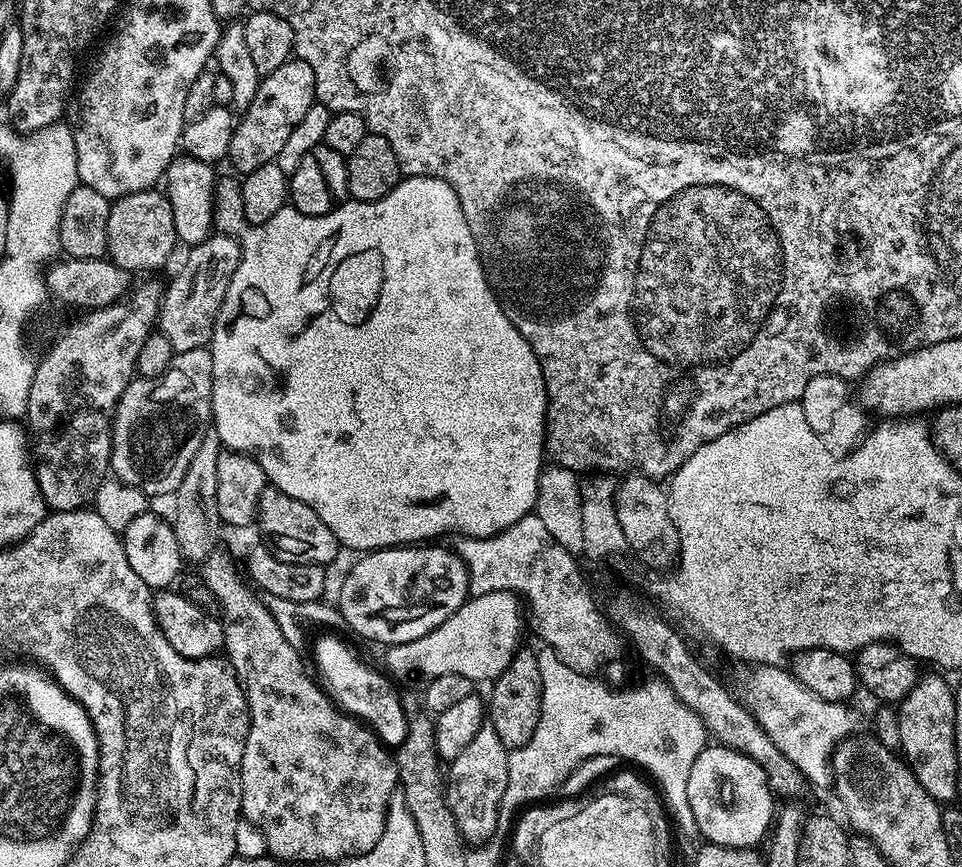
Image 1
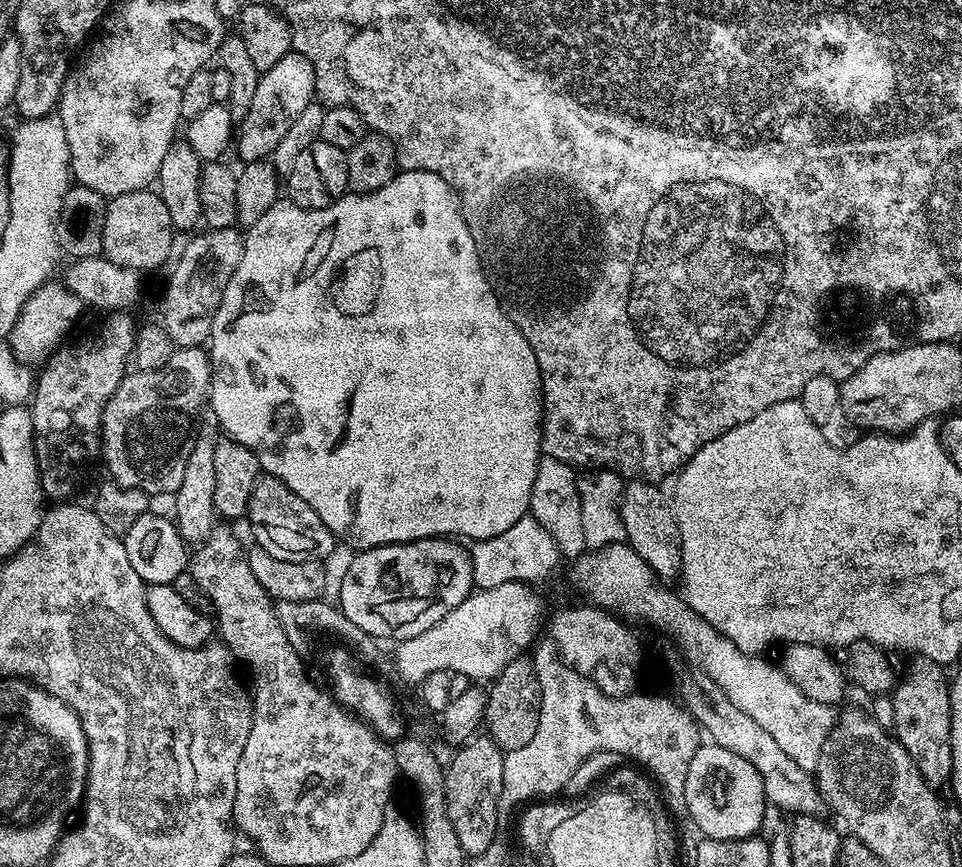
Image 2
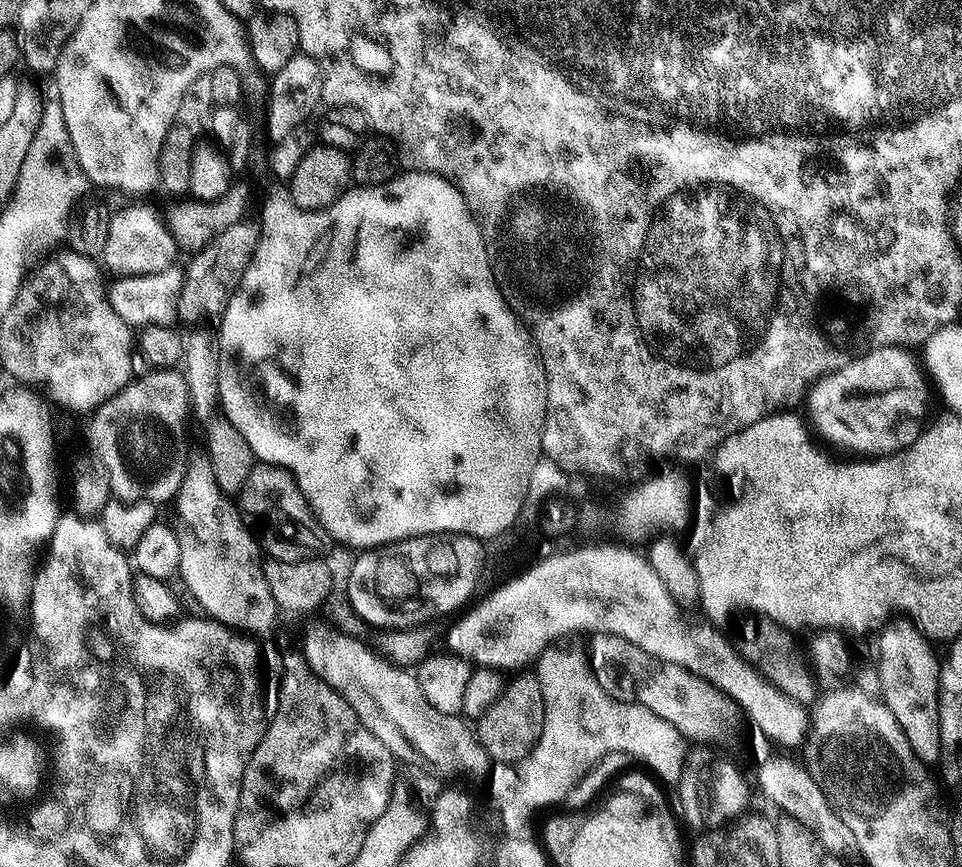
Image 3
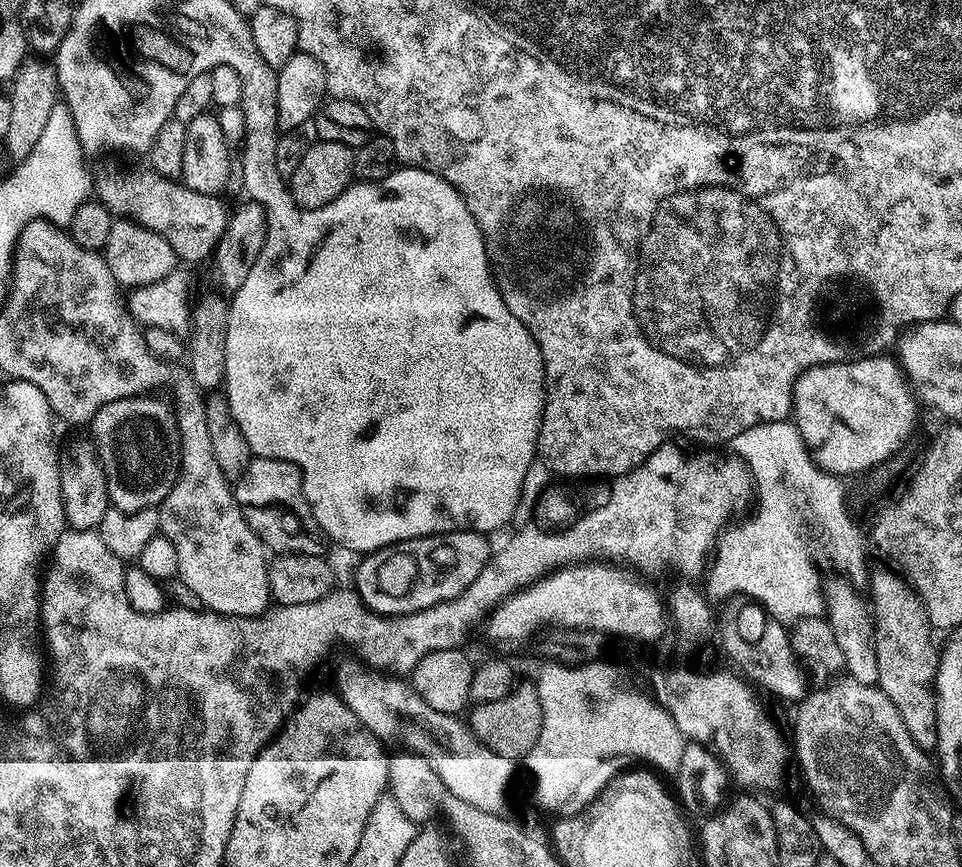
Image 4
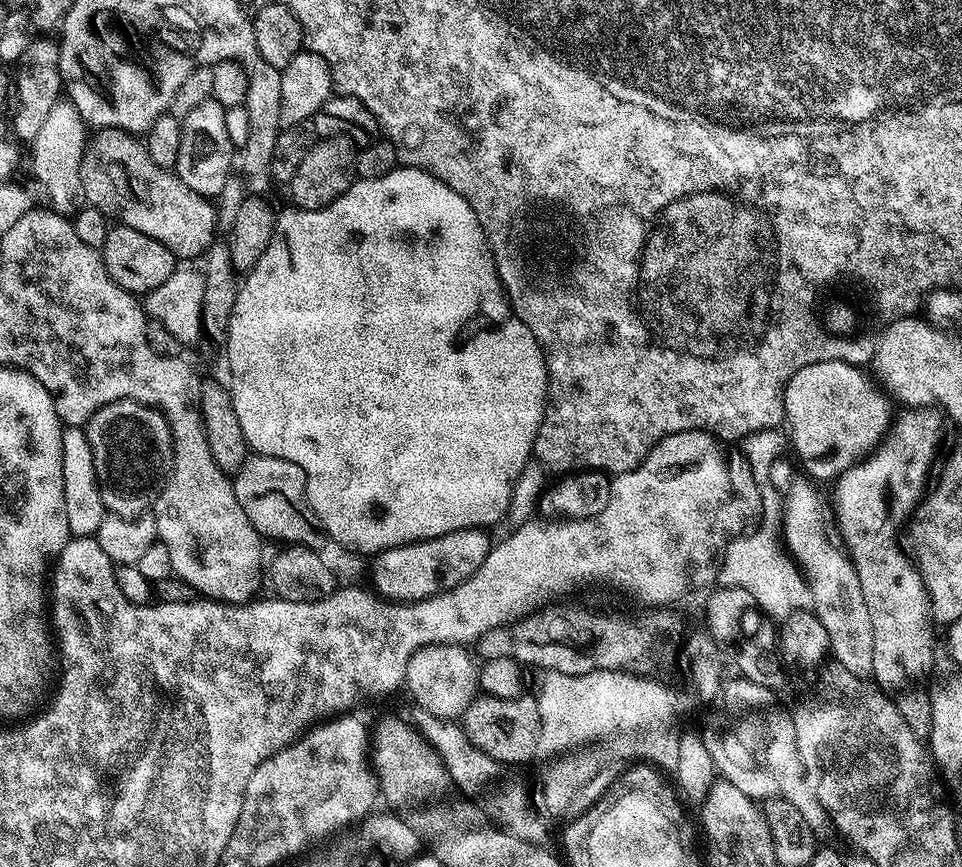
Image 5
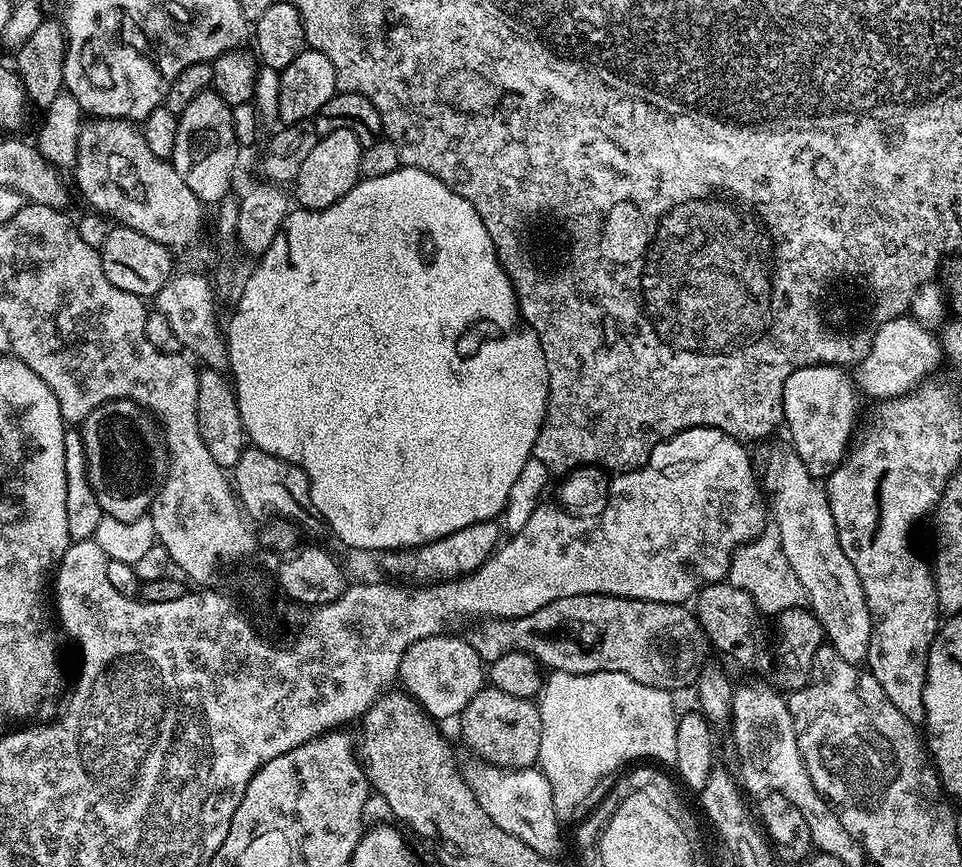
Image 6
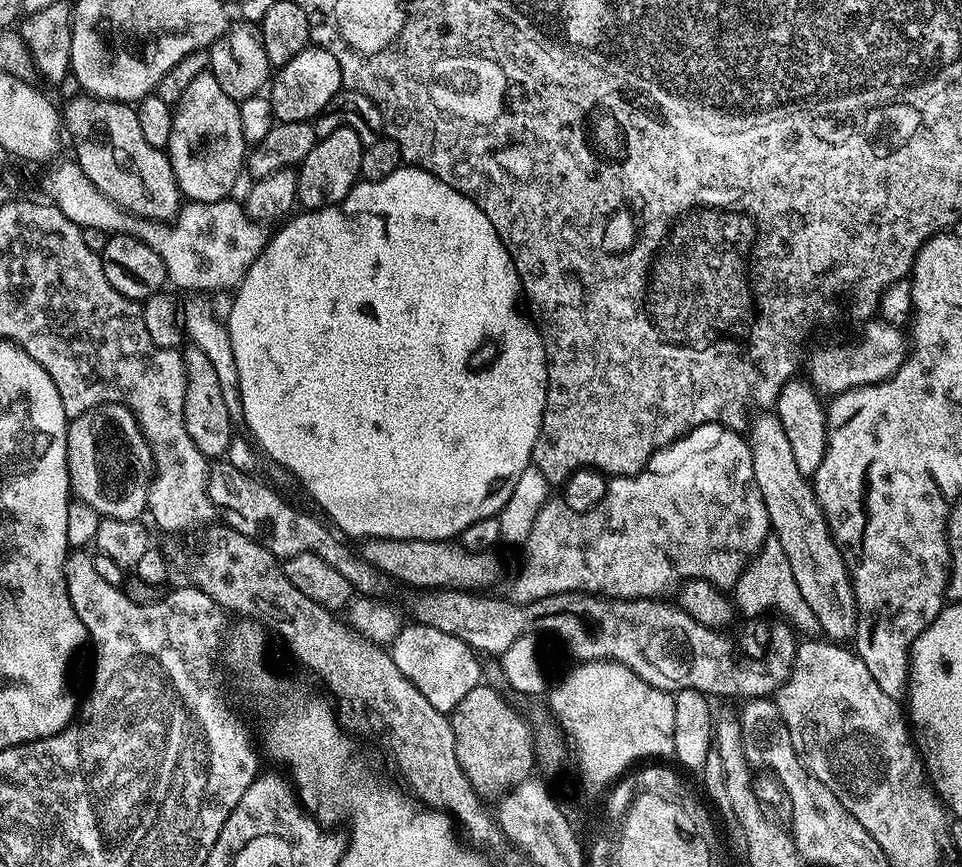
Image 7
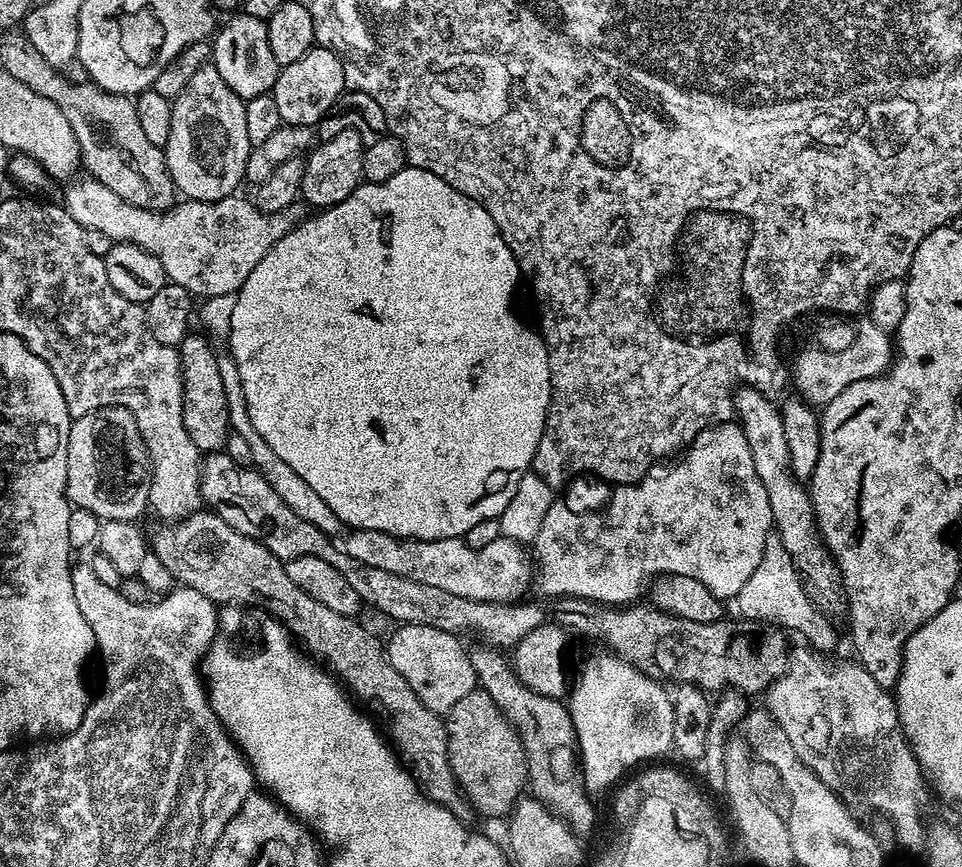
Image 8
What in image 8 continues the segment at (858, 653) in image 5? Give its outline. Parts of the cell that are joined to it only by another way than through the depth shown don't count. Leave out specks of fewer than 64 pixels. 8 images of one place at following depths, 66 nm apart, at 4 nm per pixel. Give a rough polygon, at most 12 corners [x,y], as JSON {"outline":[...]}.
{"outline":[[737,387],[734,416],[817,608],[843,617],[840,571],[792,473],[780,408]]}

